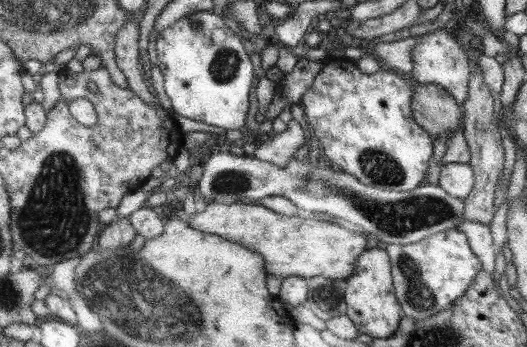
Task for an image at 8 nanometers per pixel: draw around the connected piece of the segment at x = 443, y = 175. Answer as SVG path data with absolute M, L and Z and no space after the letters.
M449 162L439 167L437 185L452 197L464 199L472 191L474 180L473 171L468 163Z

